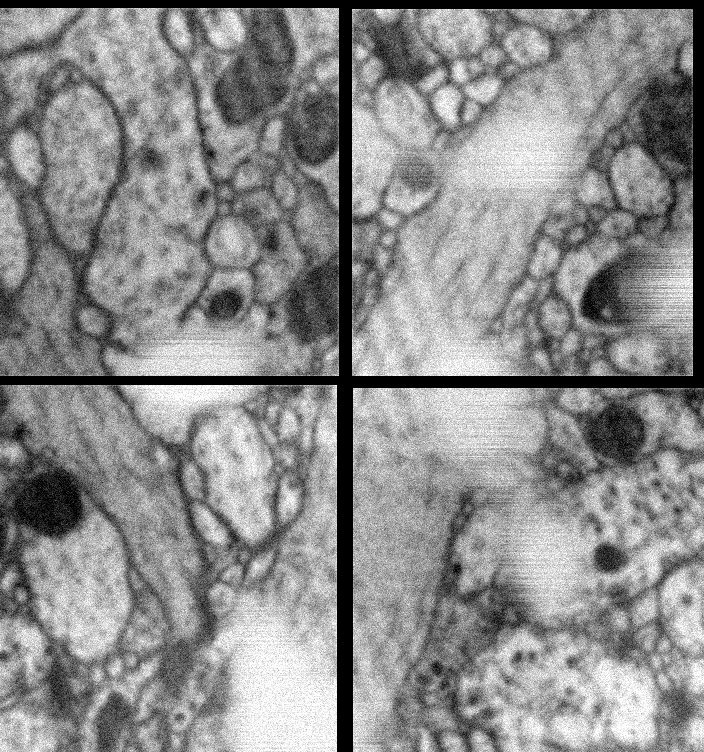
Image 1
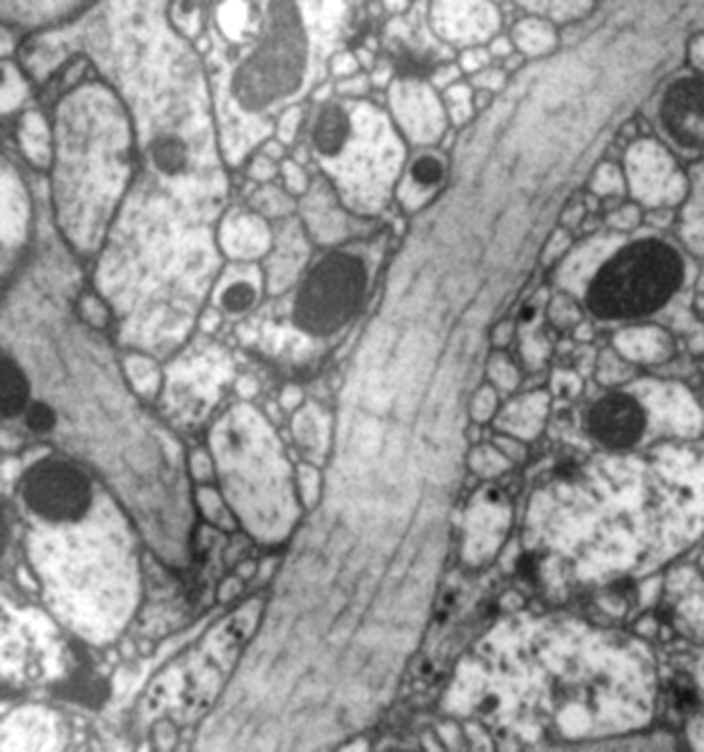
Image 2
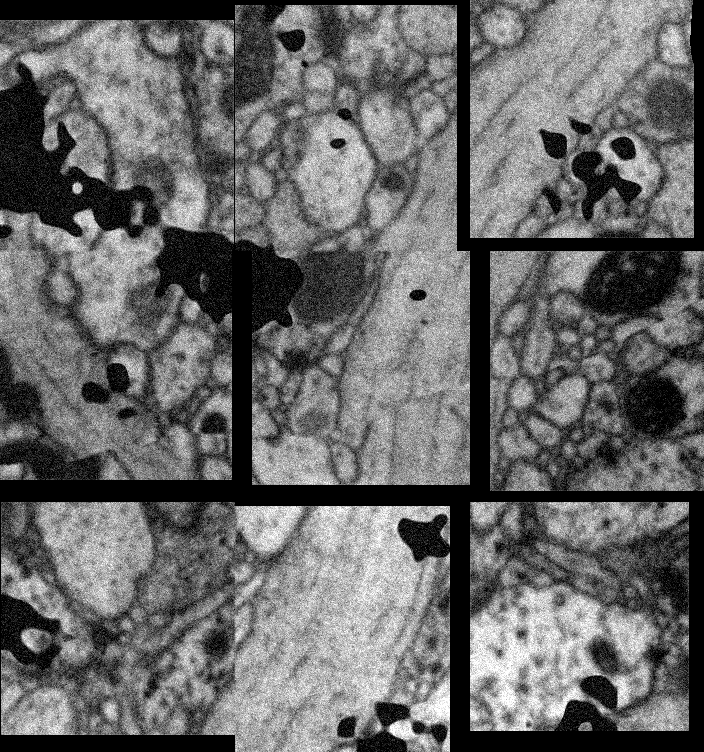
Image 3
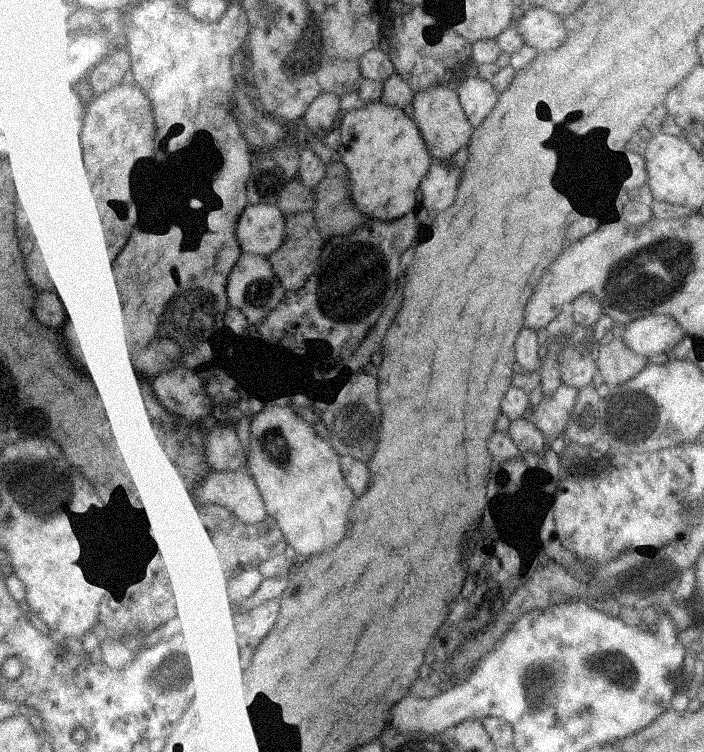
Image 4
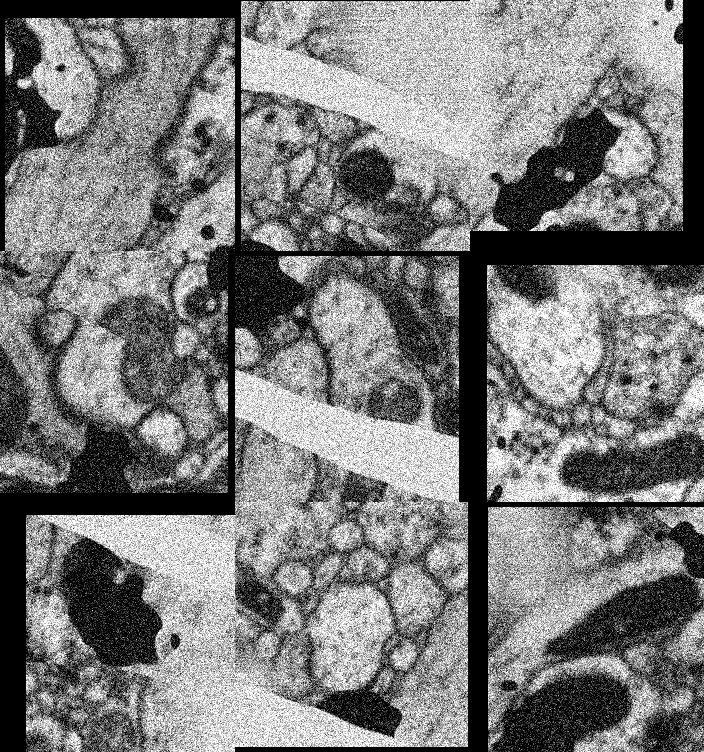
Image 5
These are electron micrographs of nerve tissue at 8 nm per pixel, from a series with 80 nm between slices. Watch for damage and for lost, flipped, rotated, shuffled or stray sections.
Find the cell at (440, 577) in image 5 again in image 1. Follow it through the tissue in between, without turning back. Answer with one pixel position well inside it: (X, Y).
(447, 102)

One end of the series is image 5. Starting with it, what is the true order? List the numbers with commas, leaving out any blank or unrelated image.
5, 4, 3, 2, 1

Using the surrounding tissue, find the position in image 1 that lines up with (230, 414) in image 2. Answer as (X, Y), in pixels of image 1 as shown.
(214, 423)

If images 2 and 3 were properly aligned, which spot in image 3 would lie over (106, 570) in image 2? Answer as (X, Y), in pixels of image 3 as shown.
(123, 549)

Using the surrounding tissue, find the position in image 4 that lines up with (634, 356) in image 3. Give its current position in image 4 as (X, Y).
(616, 366)

